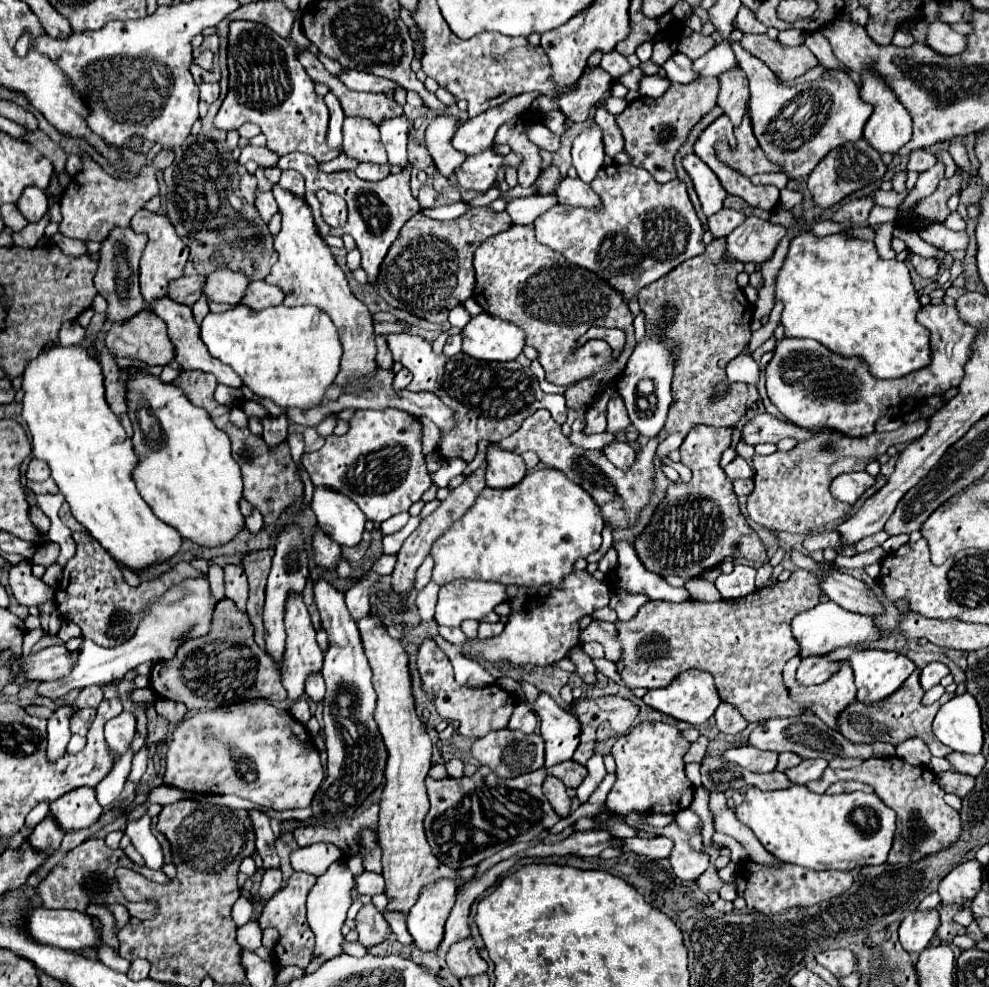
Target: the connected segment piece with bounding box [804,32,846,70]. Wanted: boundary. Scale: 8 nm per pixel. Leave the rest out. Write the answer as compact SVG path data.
M810 32L806 34L806 40L804 40L804 46L808 46L814 56L820 60L822 66L828 66L830 70L844 70L846 66L832 54L832 48L828 44L828 40L820 34L820 32Z

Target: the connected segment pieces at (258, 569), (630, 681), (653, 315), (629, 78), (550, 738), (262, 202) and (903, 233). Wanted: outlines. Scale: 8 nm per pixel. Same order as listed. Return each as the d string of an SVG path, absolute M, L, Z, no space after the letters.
M274 550L250 552L244 556L244 572L250 582L250 598L248 598L248 616L256 632L256 642L264 648L264 626L262 626L262 606L264 606L264 588L266 576L272 566Z
M794 570L790 580L778 582L774 588L754 590L748 596L738 600L646 602L630 622L620 622L620 620L616 622L618 638L622 642L622 660L616 664L618 672L622 674L628 686L654 690L654 688L670 686L670 682L680 672L698 668L698 662L702 662L700 670L712 674L720 700L736 706L748 722L762 722L762 720L780 718L780 716L800 716L808 708L802 708L802 704L792 702L788 688L782 680L782 668L790 658L798 656L798 642L792 636L790 620L796 616L796 612L804 612L818 606L820 602L818 598L820 598L818 580L814 580L810 572Z
M724 238L712 240L706 252L682 262L674 272L648 284L638 294L640 308L646 314L646 330L662 314L662 304L674 302L678 306L678 320L666 328L666 342L674 350L674 378L672 378L672 404L666 420L668 434L688 434L696 424L734 426L748 406L746 384L732 384L728 394L720 400L712 398L714 386L726 378L726 364L734 360L750 342L750 318L754 306L746 300L736 284L736 276L744 270L740 262L724 260Z
M638 66L632 68L632 70L628 74L620 77L618 81L622 83L625 87L627 87L629 90L638 90L639 81L643 76L644 72Z
M540 692L536 700L536 714L542 720L542 738L546 740L546 768L572 760L580 744L580 722L574 714L560 708L548 694Z
M256 190L256 208L258 208L262 220L264 220L264 222L270 222L270 218L272 218L272 216L276 214L276 210L278 210L278 204L276 204L276 200L274 200L272 190L268 190L268 192Z
M895 227L893 237L903 240L907 248L911 249L914 254L924 258L934 258L936 256L937 248L922 240L917 231Z

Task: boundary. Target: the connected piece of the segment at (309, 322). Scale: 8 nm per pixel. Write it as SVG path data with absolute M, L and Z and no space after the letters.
M240 304L226 312L218 312L218 314L210 312L202 320L200 338L206 344L208 352L214 358L218 358L222 364L228 364L254 394L276 402L284 410L292 406L298 406L298 408L318 406L324 390L334 382L340 370L342 346L338 340L336 326L322 310L312 306L300 306L300 308L270 306L264 310L252 310Z

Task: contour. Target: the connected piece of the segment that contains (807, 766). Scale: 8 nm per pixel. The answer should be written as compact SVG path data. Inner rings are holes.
M816 758L816 760L802 760L798 766L786 770L786 776L790 782L794 784L808 784L812 780L818 780L824 772L824 768L828 766L826 760Z

